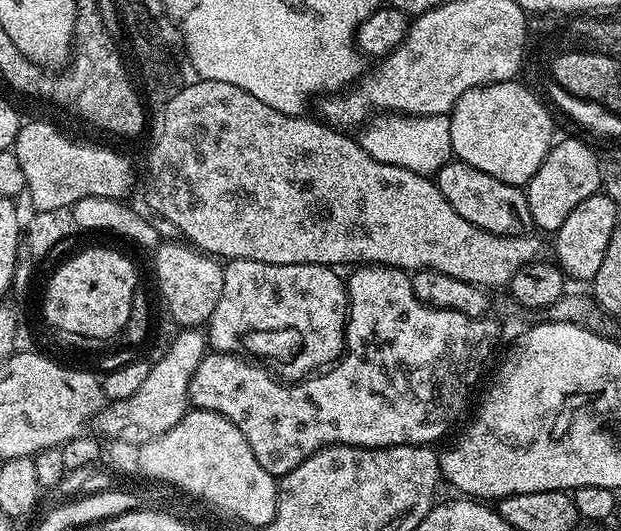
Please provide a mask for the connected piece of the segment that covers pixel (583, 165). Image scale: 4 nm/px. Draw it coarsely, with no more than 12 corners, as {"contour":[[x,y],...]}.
{"contour":[[558,139],[524,189],[531,218],[556,234],[601,188],[601,161]]}

